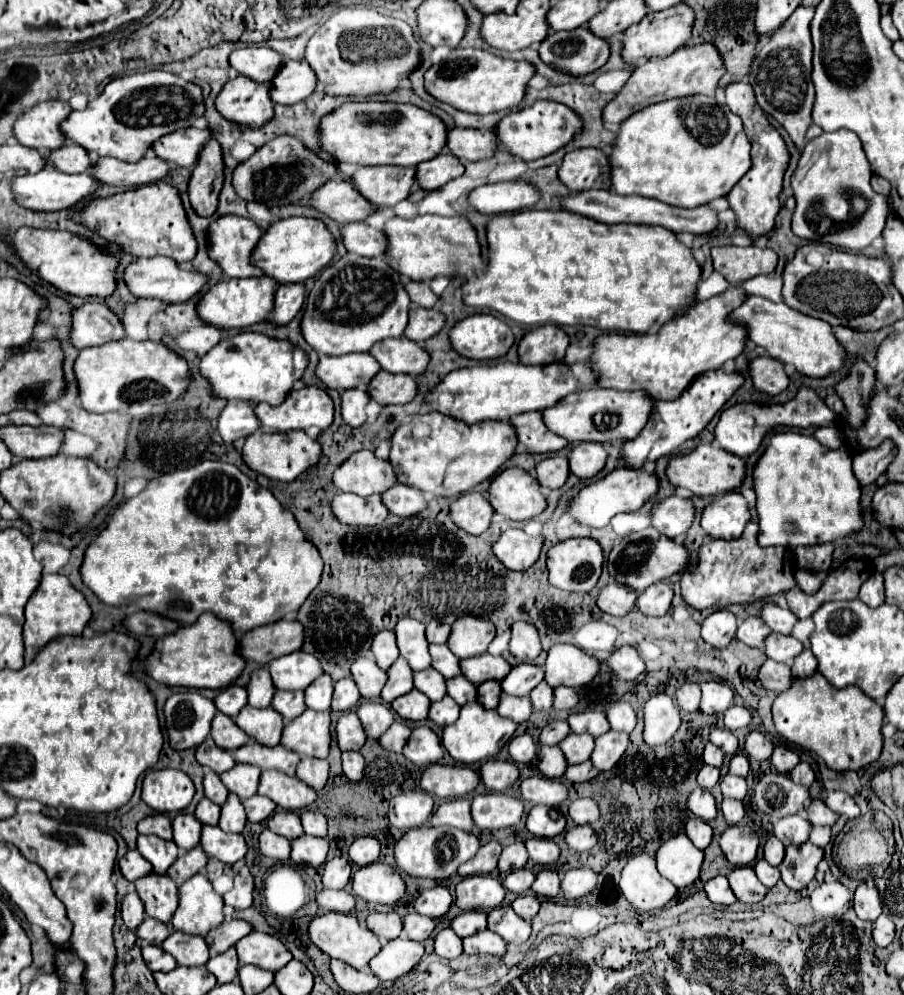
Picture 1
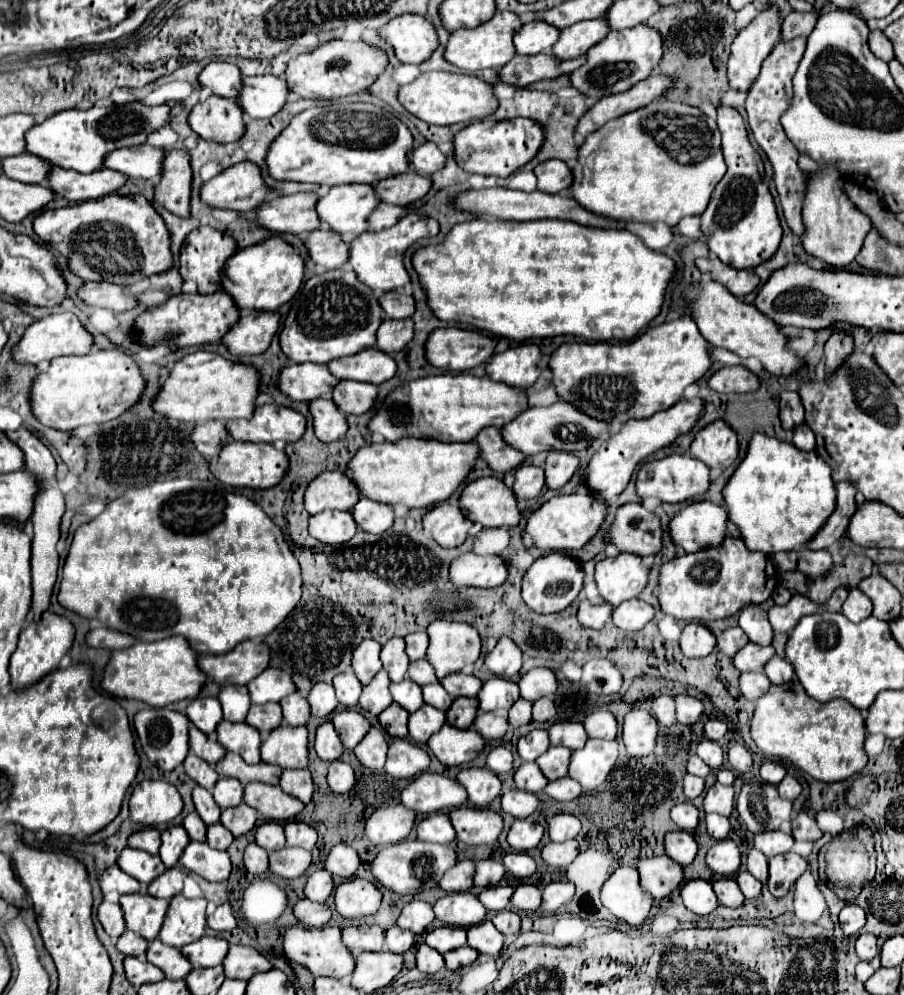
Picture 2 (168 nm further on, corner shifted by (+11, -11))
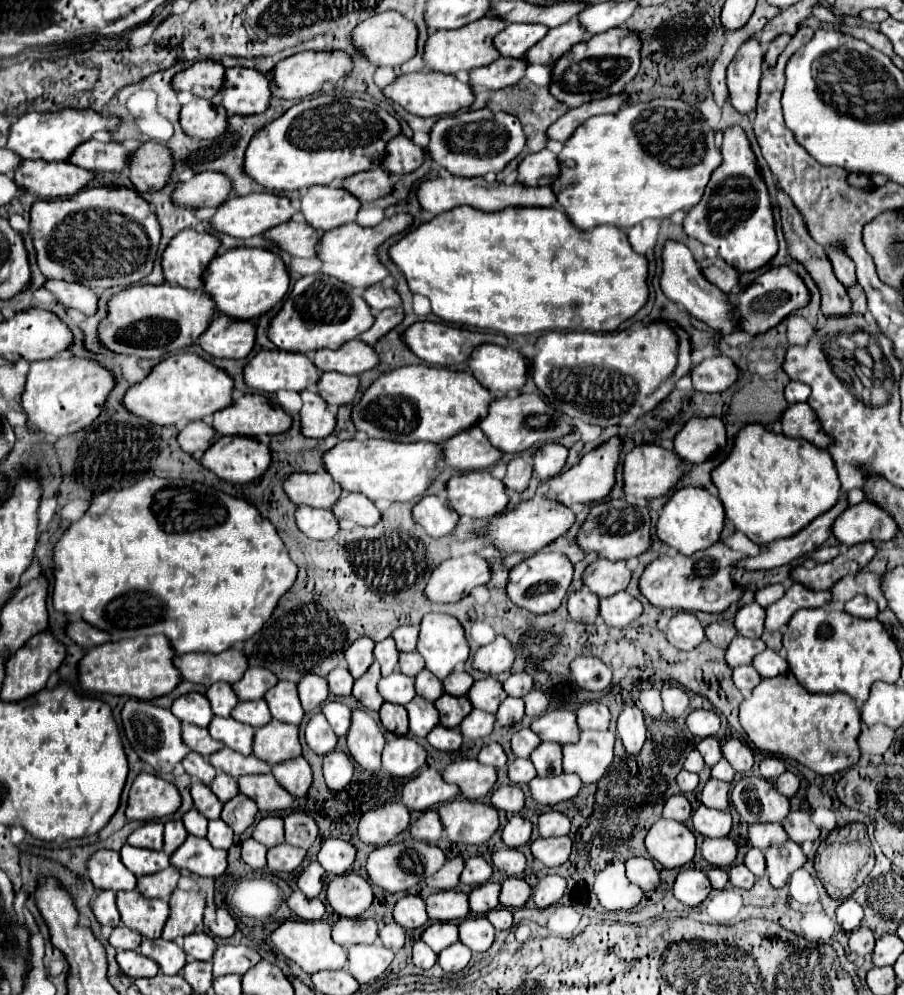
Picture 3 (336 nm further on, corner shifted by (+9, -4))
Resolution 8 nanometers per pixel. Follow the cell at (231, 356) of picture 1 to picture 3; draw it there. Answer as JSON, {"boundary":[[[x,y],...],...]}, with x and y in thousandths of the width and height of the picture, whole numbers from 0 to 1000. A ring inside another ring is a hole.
{"boundary":[[[199,354],[175,364],[166,378],[148,386],[137,400],[137,406],[146,416],[177,428],[197,426],[199,422],[226,422],[237,414],[257,408],[259,382],[250,372],[243,372],[235,364],[226,362],[217,354]]]}

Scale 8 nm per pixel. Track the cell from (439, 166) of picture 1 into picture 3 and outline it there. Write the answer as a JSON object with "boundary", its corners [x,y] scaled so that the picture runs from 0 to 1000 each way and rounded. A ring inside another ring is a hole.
{"boundary":[[[416,169],[416,171],[405,171],[398,175],[392,175],[389,179],[383,179],[378,183],[378,187],[389,193],[394,199],[398,199],[398,203],[414,203],[418,199],[425,199],[429,195],[434,195],[436,185],[434,185],[434,175],[425,169]]]}

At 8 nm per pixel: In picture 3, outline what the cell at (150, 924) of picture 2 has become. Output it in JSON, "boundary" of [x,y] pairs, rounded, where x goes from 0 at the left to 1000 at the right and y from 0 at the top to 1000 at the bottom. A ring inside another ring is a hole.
{"boundary":[[[153,894],[131,896],[128,909],[137,931],[155,937],[159,943],[173,945],[179,939],[188,911],[177,903],[159,903]]]}

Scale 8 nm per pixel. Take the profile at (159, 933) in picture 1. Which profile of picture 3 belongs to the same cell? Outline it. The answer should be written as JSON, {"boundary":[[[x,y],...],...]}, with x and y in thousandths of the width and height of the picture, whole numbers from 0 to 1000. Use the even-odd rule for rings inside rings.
{"boundary":[[[131,931],[124,935],[124,941],[122,941],[122,949],[128,953],[128,955],[150,955],[157,947],[157,941],[139,931]]]}

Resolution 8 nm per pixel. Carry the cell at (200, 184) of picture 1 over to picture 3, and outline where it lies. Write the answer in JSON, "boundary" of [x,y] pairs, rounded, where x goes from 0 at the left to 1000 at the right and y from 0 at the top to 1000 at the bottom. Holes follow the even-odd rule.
{"boundary":[[[162,143],[144,161],[144,181],[153,193],[179,191],[190,179],[192,157],[184,145]]]}

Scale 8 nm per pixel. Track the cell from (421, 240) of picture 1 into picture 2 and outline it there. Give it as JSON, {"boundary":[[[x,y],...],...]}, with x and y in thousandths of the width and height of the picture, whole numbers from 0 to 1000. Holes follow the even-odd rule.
{"boundary":[[[451,214],[436,228],[423,230],[418,234],[400,234],[385,244],[387,250],[387,268],[392,270],[396,282],[403,282],[414,292],[438,292],[454,284],[454,278],[447,270],[447,252],[460,244],[465,238],[478,238],[485,234],[485,222],[471,216]]]}

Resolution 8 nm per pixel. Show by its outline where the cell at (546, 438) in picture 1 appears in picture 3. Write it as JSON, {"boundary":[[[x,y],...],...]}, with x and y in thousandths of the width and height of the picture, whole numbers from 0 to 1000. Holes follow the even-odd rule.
{"boundary":[[[522,428],[498,440],[489,450],[491,464],[509,474],[535,472],[546,468],[558,458],[555,452],[549,452],[549,448],[542,446],[540,438],[529,428]]]}

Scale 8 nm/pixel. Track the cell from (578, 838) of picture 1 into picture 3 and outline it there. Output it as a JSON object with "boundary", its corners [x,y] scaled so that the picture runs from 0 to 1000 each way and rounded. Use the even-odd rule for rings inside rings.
{"boundary":[[[611,840],[611,842],[595,842],[586,848],[588,858],[602,870],[619,870],[628,864],[633,844],[628,840]]]}

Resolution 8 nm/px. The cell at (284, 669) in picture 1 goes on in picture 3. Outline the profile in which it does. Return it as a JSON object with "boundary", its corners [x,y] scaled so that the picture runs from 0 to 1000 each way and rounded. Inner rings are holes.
{"boundary":[[[279,669],[272,673],[265,685],[257,687],[257,691],[265,704],[288,704],[305,687],[308,687],[308,681],[301,673],[290,669]]]}

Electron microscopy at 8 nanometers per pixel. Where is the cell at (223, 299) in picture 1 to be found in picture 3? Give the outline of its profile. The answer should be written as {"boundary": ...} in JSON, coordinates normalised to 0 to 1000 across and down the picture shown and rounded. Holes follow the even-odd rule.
{"boundary":[[[188,285],[148,287],[122,299],[119,318],[111,326],[111,342],[119,352],[128,356],[139,358],[150,356],[155,360],[181,360],[195,352],[212,348],[230,332],[237,318],[241,318],[239,306],[235,306],[235,299],[230,299],[226,291],[206,291],[206,289],[201,291],[201,287],[188,287]]]}

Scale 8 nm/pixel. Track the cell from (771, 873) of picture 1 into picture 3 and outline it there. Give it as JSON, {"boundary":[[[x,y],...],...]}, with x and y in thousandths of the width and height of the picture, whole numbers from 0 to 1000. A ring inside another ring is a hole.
{"boundary":[[[814,868],[814,870],[808,870],[805,874],[808,878],[808,888],[814,890],[814,892],[832,892],[834,886],[836,886],[836,880],[823,870],[823,868]]]}

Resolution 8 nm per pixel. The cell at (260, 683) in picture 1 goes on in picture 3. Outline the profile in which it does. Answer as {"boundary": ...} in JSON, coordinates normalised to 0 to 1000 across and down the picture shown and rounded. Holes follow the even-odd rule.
{"boundary":[[[239,685],[239,687],[235,687],[235,689],[228,693],[228,702],[230,702],[232,708],[235,708],[235,716],[237,716],[239,720],[248,720],[248,722],[252,722],[254,716],[257,716],[257,714],[263,710],[263,706],[265,706],[252,685]]]}

